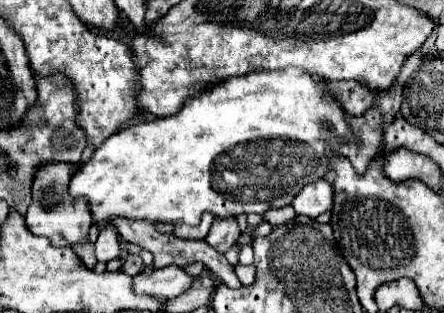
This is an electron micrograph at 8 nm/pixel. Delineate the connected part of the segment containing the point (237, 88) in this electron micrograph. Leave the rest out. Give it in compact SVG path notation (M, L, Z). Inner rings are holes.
M285 68L285 70L273 70L273 72L251 72L247 76L239 76L235 80L225 80L223 84L215 84L215 88L207 88L205 92L199 92L199 96L191 96L187 104L177 114L165 116L165 118L155 118L151 122L141 122L135 126L129 126L125 130L115 132L109 136L103 146L95 148L89 160L81 162L79 168L73 172L71 182L69 182L69 194L73 198L87 198L89 210L93 214L93 220L101 226L111 224L111 218L129 218L129 220L151 220L151 222L167 222L167 224L199 224L199 218L203 212L211 212L217 218L235 218L239 214L265 214L271 208L283 208L293 202L293 198L299 194L299 190L305 184L311 184L319 178L329 168L327 156L325 156L325 144L331 142L333 146L341 144L343 140L355 140L349 124L347 124L347 114L345 110L329 96L323 96L323 84L321 80L311 78L299 68ZM327 122L329 130L323 130L321 124Z

